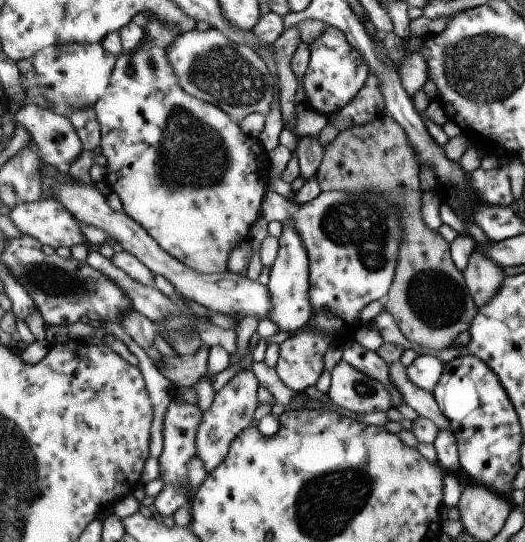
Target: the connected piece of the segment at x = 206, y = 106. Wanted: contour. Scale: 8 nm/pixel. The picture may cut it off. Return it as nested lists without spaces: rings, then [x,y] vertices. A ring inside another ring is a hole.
[[[146,39],[137,50],[133,52],[124,52],[118,56],[117,68],[114,69],[113,79],[110,80],[109,88],[101,97],[101,100],[95,105],[98,121],[101,125],[101,149],[102,154],[107,159],[107,174],[106,181],[111,185],[113,191],[119,196],[122,201],[123,210],[135,219],[150,232],[150,235],[160,243],[162,249],[166,249],[170,255],[176,257],[185,263],[188,267],[204,273],[204,275],[223,275],[228,273],[228,261],[230,261],[230,253],[248,242],[248,231],[253,223],[256,223],[260,217],[263,217],[263,208],[265,197],[269,193],[270,181],[272,179],[270,168],[269,151],[262,145],[262,141],[258,137],[246,135],[241,125],[235,122],[233,118],[220,109],[217,105],[212,105],[208,101],[204,101],[195,95],[186,93],[182,89],[164,48],[158,47],[150,39]]]

